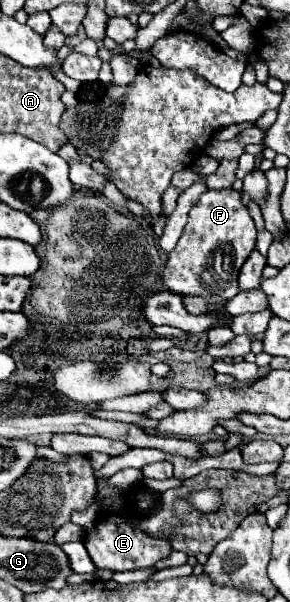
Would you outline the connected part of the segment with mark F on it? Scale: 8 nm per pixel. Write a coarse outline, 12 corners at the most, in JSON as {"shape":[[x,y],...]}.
{"shape":[[233,189],[189,211],[163,283],[209,303],[239,293],[255,223]]}

